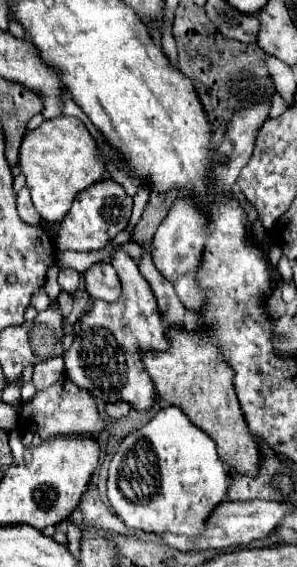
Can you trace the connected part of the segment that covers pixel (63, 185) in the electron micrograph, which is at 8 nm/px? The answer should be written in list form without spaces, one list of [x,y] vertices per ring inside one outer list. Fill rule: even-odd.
[[[57,117],[51,121],[43,121],[37,129],[27,131],[27,135],[23,137],[21,143],[21,151],[19,151],[19,171],[25,177],[25,187],[31,191],[31,201],[37,209],[37,213],[47,221],[47,223],[59,223],[71,203],[73,197],[87,189],[89,185],[97,183],[99,179],[103,179],[105,167],[101,161],[97,161],[99,157],[95,155],[95,145],[93,145],[93,137],[87,131],[87,127],[75,119],[75,117]],[[43,171],[41,177],[41,197],[37,197],[37,173]]]

